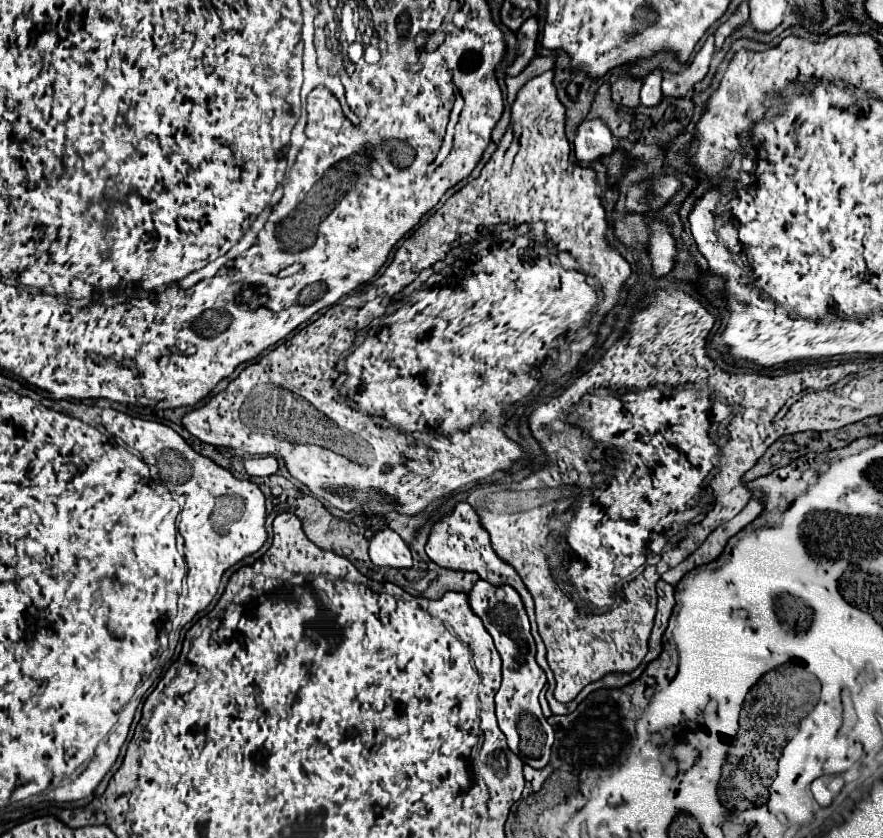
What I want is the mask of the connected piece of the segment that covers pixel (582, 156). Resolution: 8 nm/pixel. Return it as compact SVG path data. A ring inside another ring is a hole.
M587 119L579 125L573 147L579 163L591 163L613 151L615 137L603 119Z

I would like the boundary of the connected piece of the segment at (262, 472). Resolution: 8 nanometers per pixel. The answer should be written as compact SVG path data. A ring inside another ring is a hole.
M267 455L267 457L251 457L245 459L245 471L249 475L257 475L257 477L265 477L271 473L277 473L277 459Z

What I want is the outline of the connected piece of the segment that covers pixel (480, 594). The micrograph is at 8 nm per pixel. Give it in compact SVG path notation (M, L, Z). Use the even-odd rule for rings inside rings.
M479 579L469 593L471 609L483 619L485 629L491 633L495 647L503 659L503 683L495 695L495 713L501 731L513 753L517 753L527 765L541 769L549 761L551 745L555 739L553 727L541 713L539 693L545 685L545 671L535 661L535 639L531 635L529 617L519 593L511 585L491 585Z

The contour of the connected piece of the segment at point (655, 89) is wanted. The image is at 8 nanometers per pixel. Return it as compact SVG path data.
M657 67L655 71L651 71L643 83L641 89L641 105L653 107L661 101L661 67Z

